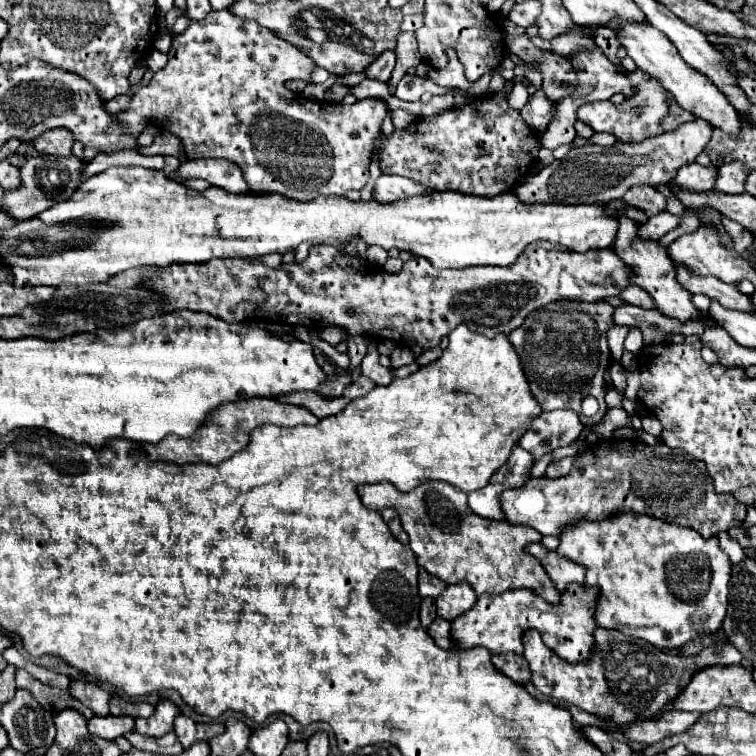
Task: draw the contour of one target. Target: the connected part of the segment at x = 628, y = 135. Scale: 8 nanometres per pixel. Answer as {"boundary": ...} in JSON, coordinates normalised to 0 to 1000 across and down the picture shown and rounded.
{"boundary":[[[856,103],[821,138],[811,138],[807,132],[782,135],[766,143],[763,156],[779,164],[787,175],[803,175],[803,177],[816,180],[819,188],[848,188],[853,183],[872,180],[880,175],[874,167],[874,159],[882,153],[882,146],[885,146],[882,124],[885,122],[872,111],[872,106]]]}

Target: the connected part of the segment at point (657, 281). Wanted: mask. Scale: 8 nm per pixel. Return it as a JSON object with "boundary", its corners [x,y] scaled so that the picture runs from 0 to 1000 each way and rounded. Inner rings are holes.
{"boundary":[[[819,286],[819,304],[816,304],[816,312],[813,312],[813,320],[811,320],[811,331],[813,336],[840,360],[840,376],[848,378],[851,384],[856,384],[866,402],[869,402],[869,410],[880,418],[888,418],[888,421],[896,421],[901,426],[909,426],[909,423],[917,423],[917,421],[930,421],[930,415],[914,402],[911,397],[911,386],[896,373],[893,368],[893,354],[882,339],[882,331],[877,325],[872,325],[869,317],[853,317],[853,315],[845,315],[845,296],[837,294],[835,288],[827,288],[827,286]]]}

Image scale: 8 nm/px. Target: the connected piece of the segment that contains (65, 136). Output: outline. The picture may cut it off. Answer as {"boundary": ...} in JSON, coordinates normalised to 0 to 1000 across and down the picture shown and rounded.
{"boundary":[[[73,169],[67,175],[60,175],[52,180],[52,185],[44,185],[46,198],[67,206],[94,206],[97,196],[97,180],[86,169]]]}

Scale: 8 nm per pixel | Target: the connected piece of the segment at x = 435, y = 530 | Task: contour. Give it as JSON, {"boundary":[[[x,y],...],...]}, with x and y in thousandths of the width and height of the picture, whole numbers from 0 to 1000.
{"boundary":[[[567,635],[538,653],[528,651],[517,638],[493,640],[493,675],[504,675],[504,672],[528,675],[525,680],[530,685],[536,704],[541,706],[541,722],[549,730],[554,749],[565,751],[565,757],[570,757],[573,762],[581,762],[586,770],[602,772],[615,767],[626,775],[631,786],[639,786],[639,770],[647,770],[642,783],[668,783],[673,778],[702,778],[713,783],[713,788],[718,788],[721,794],[739,796],[739,780],[734,778],[724,757],[716,751],[716,743],[708,735],[697,735],[694,730],[694,720],[713,717],[718,709],[698,696],[679,696],[679,693],[671,693],[668,688],[644,688],[626,680],[623,672],[618,672],[618,653],[610,648],[602,648],[597,640]]]}

